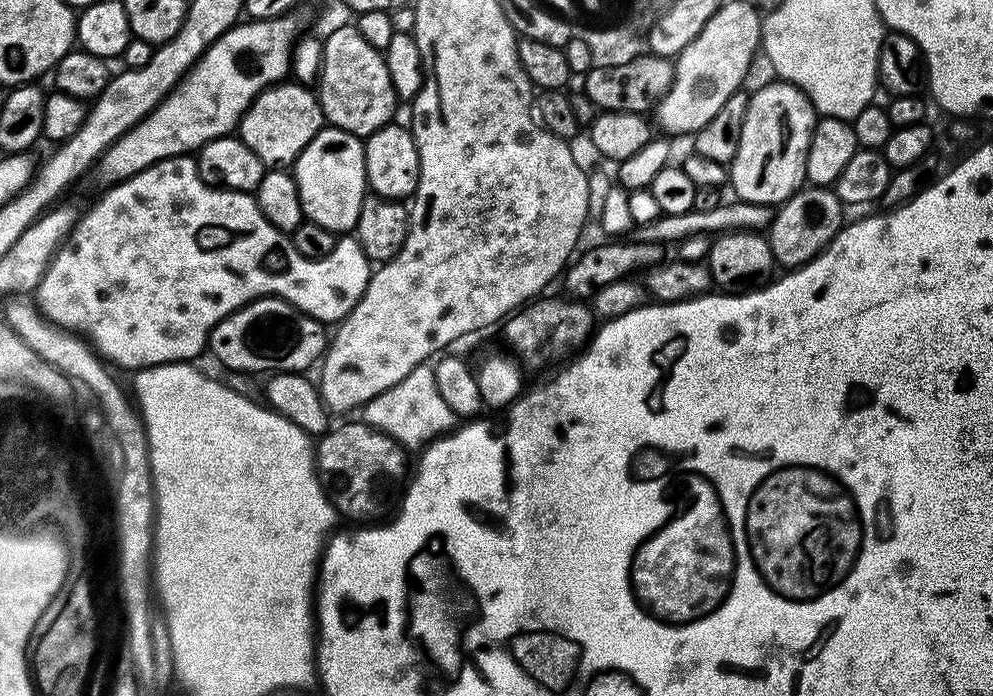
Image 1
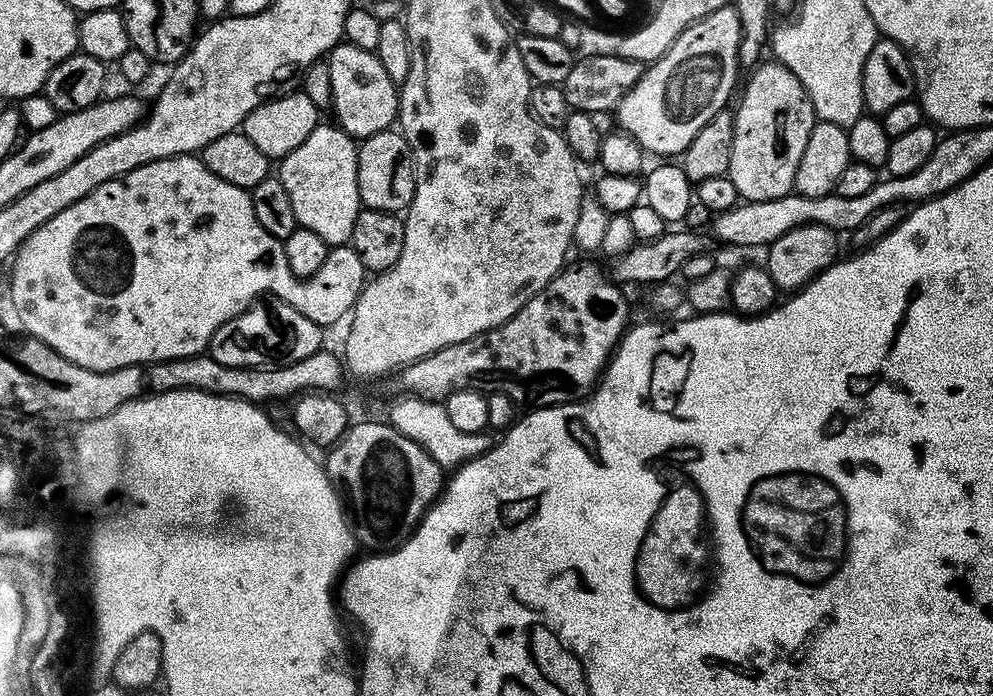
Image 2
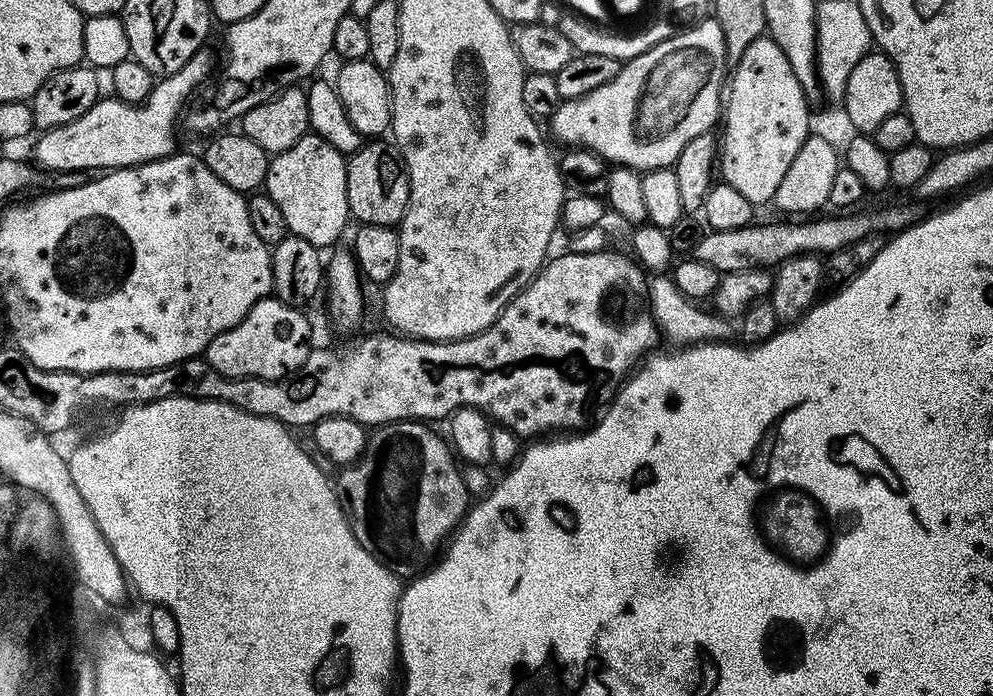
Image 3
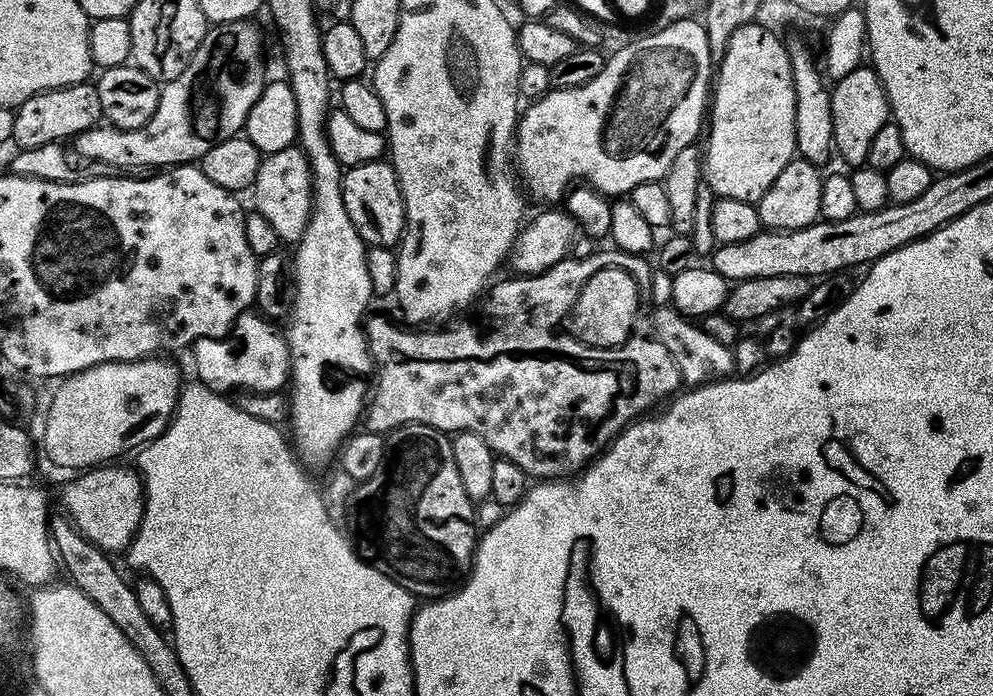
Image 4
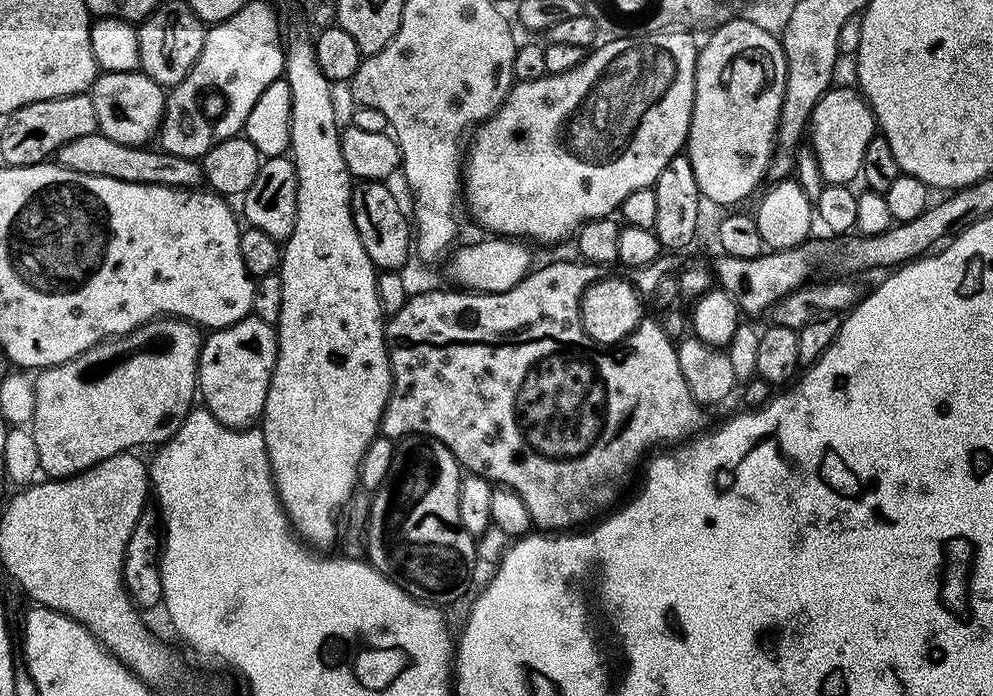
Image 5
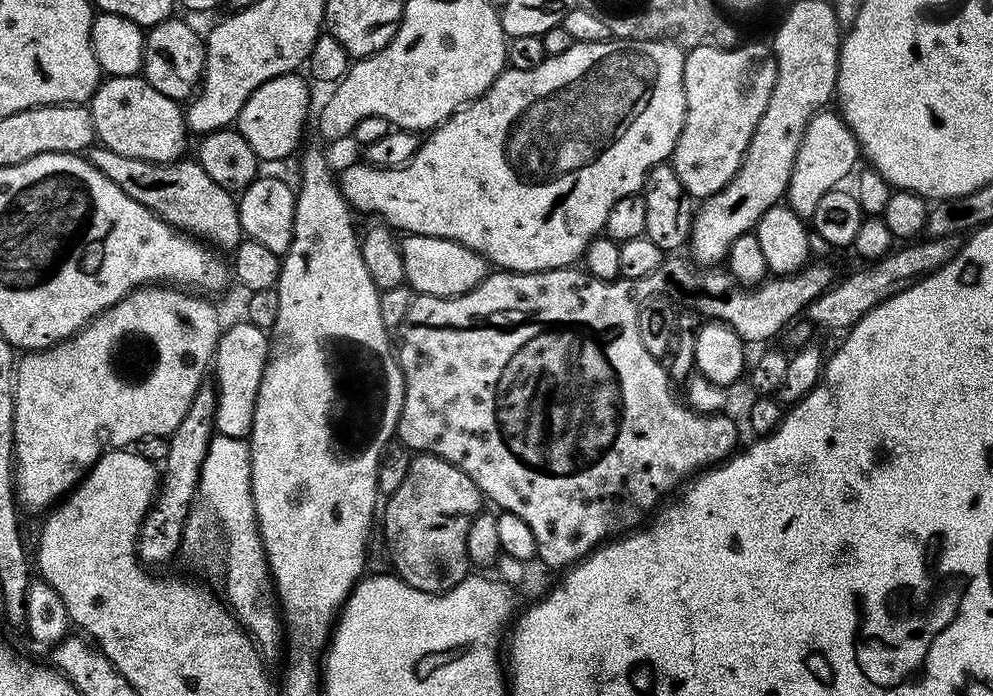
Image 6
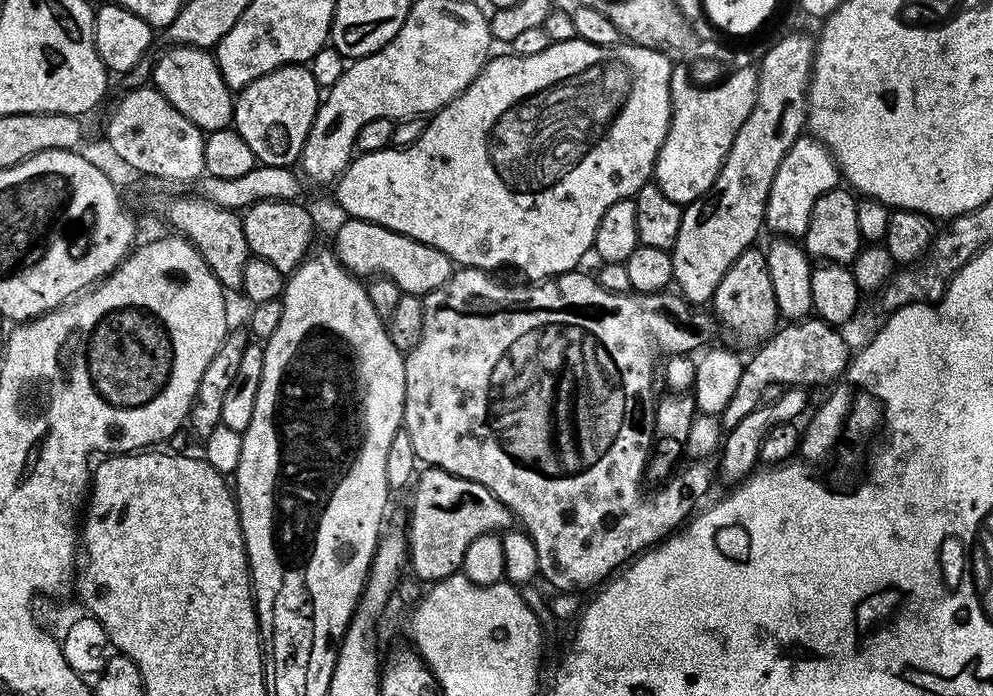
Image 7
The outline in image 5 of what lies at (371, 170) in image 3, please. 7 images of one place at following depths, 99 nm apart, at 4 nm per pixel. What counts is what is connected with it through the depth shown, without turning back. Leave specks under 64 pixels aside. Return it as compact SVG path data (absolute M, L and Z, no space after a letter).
M362 180L352 190L352 217L358 238L362 238L362 246L366 249L373 268L380 272L403 269L408 255L411 257L414 252L414 232L409 217L400 209L399 198L388 186L379 180Z

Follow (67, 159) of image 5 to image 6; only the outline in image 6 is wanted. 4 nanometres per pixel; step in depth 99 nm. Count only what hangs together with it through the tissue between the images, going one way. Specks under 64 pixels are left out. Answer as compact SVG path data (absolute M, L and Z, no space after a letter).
M103 146L93 147L86 159L103 176L110 178L110 182L114 182L122 194L130 194L134 202L142 202L142 206L149 208L156 216L161 216L173 228L187 230L201 237L209 236L228 250L235 250L242 241L237 197L218 186L218 182L213 182L210 174L202 170L199 160L181 158L155 164L142 158L126 158L126 154L114 154L114 150Z

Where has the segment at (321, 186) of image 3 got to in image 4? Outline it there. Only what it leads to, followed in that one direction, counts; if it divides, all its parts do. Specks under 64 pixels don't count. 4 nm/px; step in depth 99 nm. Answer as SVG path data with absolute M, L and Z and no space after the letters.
M293 146L267 153L258 166L255 192L255 211L270 222L278 240L289 246L299 244L308 219L312 217L312 171L308 169L308 159L304 157L304 151L299 146Z

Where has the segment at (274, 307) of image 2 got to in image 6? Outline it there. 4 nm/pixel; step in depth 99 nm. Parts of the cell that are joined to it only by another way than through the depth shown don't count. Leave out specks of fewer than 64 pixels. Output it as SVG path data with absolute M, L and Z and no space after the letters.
M242 322L223 329L216 343L214 372L216 368L216 418L214 428L226 438L244 440L251 437L254 422L254 406L258 402L258 386L262 386L262 374L268 361L270 336L263 328Z

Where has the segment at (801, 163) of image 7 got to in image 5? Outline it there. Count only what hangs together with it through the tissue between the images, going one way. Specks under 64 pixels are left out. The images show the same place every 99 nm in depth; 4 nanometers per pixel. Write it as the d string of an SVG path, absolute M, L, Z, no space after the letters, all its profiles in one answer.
M833 86L828 93L814 106L810 121L810 149L815 154L818 170L825 185L851 185L862 170L862 154L866 154L866 146L870 146L870 138L877 135L876 116L868 101L855 87L839 88Z

